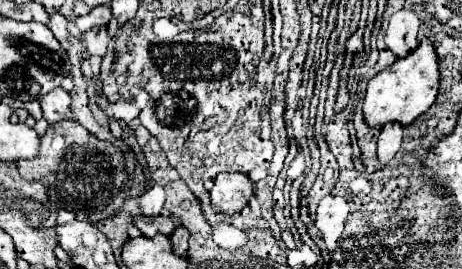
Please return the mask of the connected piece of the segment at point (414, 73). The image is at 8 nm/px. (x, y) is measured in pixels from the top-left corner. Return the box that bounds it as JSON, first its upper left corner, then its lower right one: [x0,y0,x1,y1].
[364,39,438,127]

